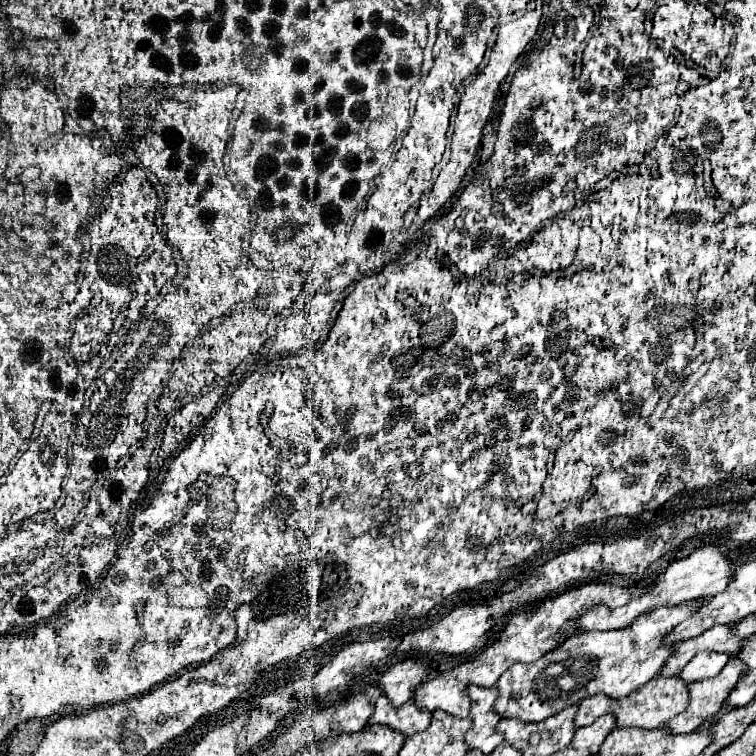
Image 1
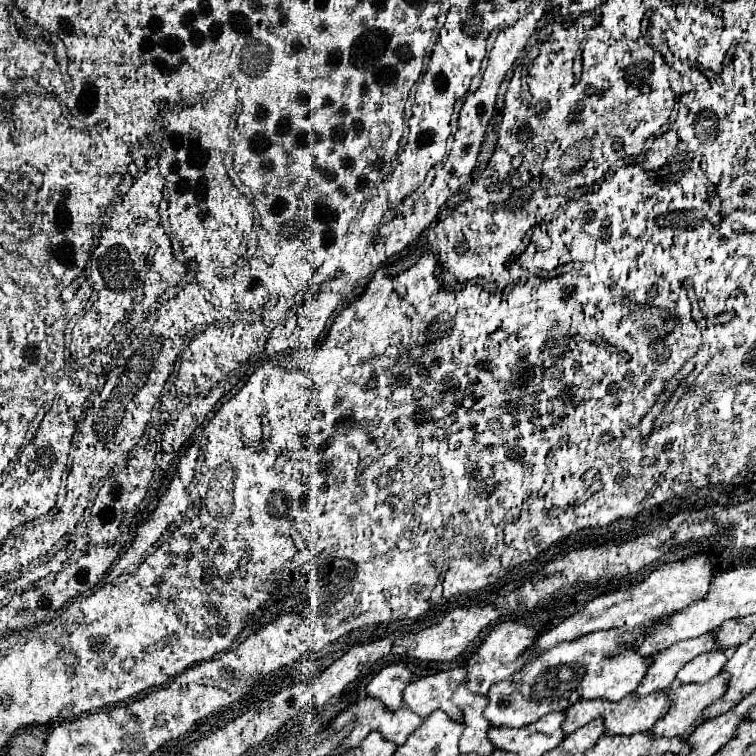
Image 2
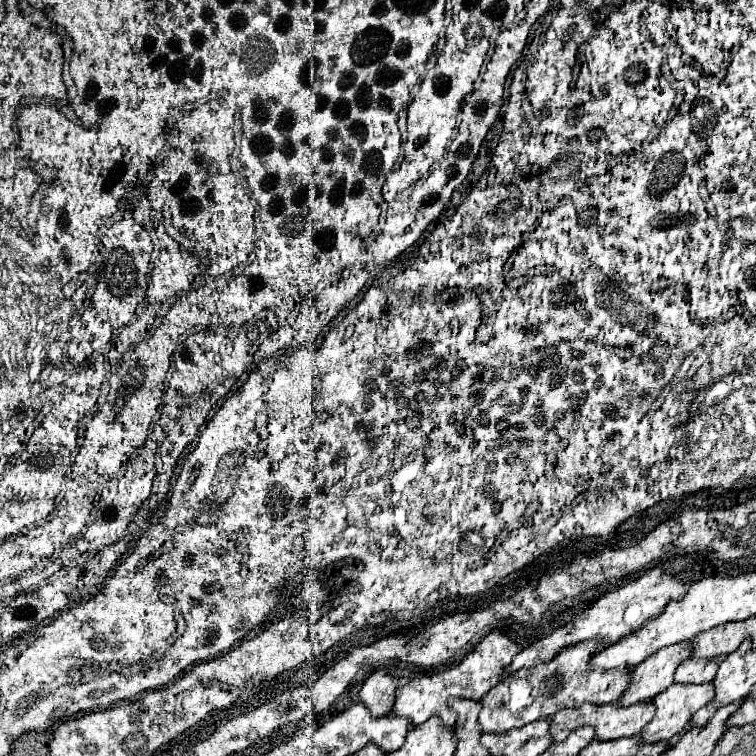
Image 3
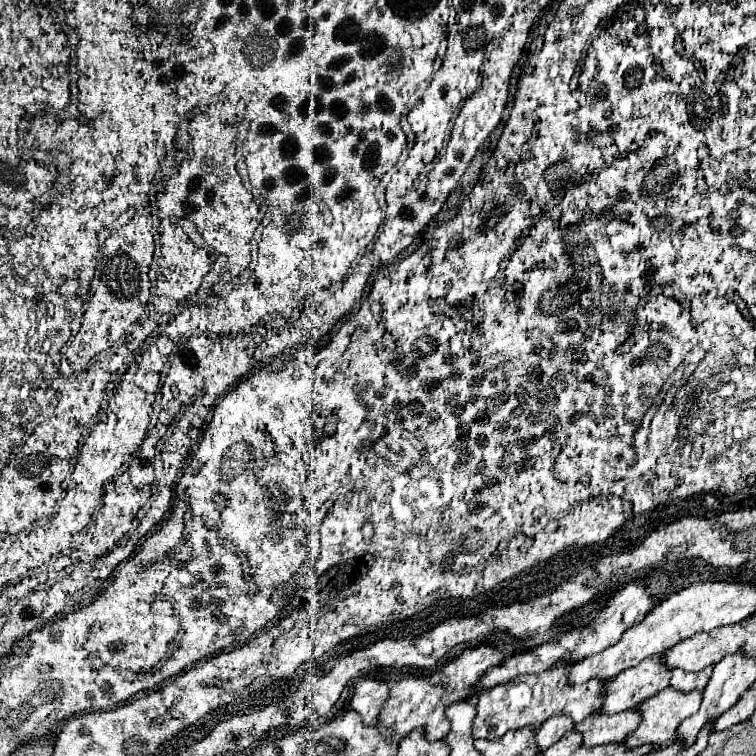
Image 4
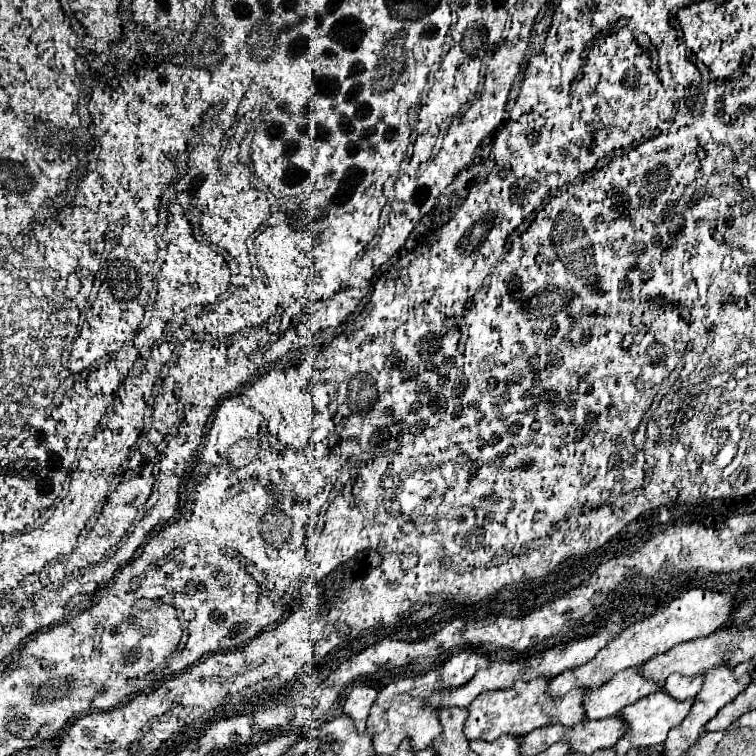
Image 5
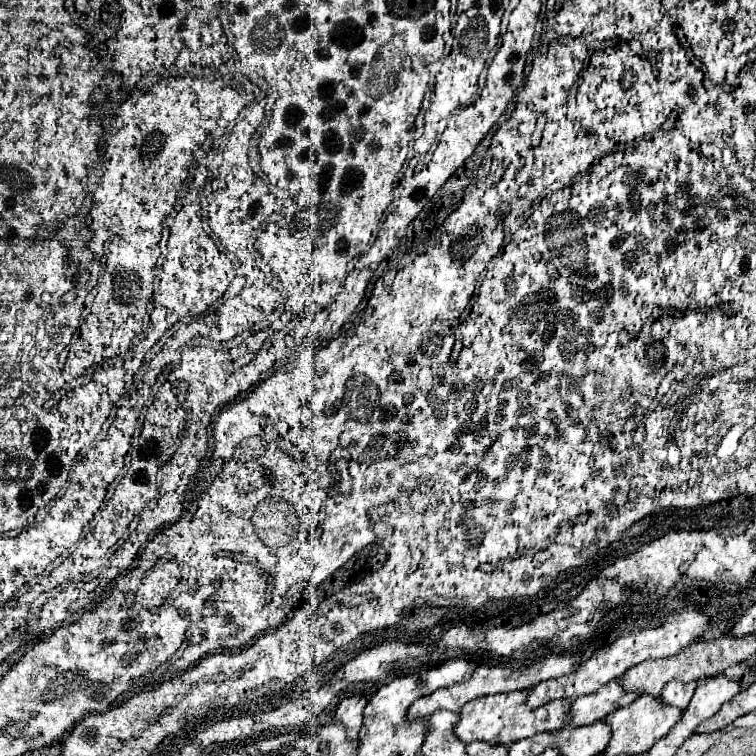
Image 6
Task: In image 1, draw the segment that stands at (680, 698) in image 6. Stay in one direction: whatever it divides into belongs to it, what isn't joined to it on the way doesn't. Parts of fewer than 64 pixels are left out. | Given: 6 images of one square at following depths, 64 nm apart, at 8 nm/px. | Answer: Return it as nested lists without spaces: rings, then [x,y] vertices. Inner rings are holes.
[[[700,652],[696,654],[680,672],[680,678],[686,682],[700,682],[714,678],[730,660],[730,656],[720,654],[720,652]]]

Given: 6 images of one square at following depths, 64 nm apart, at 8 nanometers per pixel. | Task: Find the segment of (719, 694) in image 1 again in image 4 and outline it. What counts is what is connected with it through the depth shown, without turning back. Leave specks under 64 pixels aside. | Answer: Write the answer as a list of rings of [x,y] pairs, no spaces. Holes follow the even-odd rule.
[[[664,688],[662,692],[644,700],[640,706],[634,708],[636,712],[640,712],[640,724],[632,734],[628,734],[628,738],[624,740],[624,746],[626,748],[634,748],[634,746],[642,746],[642,744],[664,746],[670,738],[676,736],[676,728],[680,726],[680,722],[686,716],[690,716],[692,712],[696,712],[696,708],[700,706],[700,700],[702,700],[700,690],[690,692],[690,694],[682,694],[682,692],[676,692],[674,688]]]

